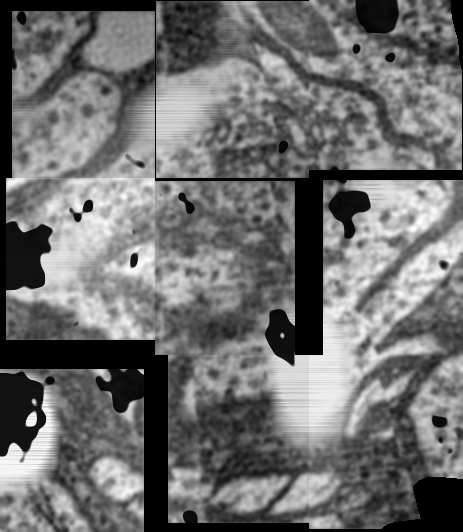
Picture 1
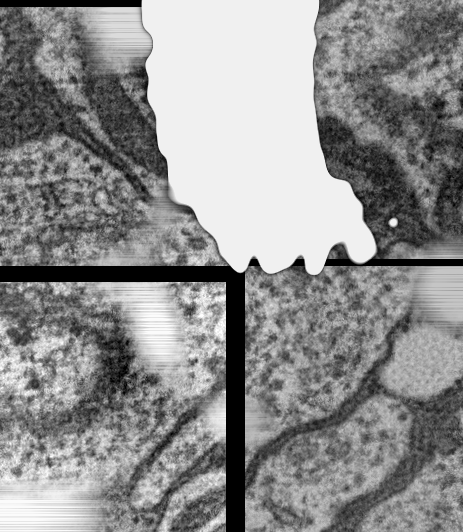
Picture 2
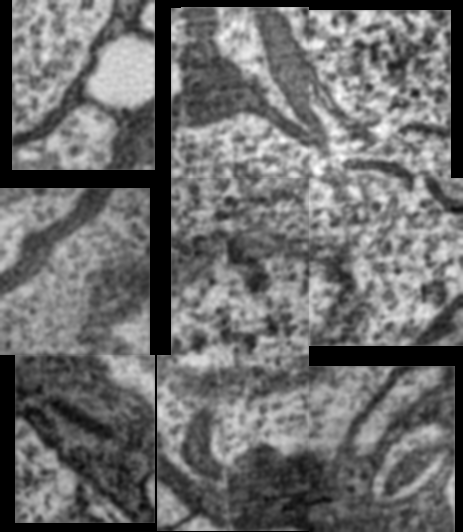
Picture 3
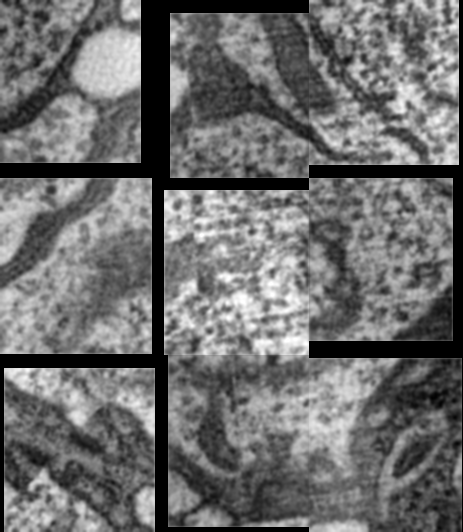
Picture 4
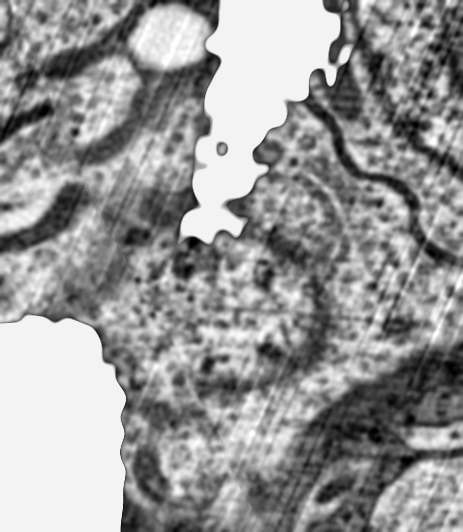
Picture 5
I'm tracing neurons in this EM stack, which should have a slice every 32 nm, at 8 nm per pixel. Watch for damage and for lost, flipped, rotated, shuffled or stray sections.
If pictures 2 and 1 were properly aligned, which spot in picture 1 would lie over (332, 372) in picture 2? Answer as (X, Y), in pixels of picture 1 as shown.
(35, 48)

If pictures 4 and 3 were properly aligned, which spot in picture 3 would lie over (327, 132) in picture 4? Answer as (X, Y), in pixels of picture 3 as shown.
(309, 158)

